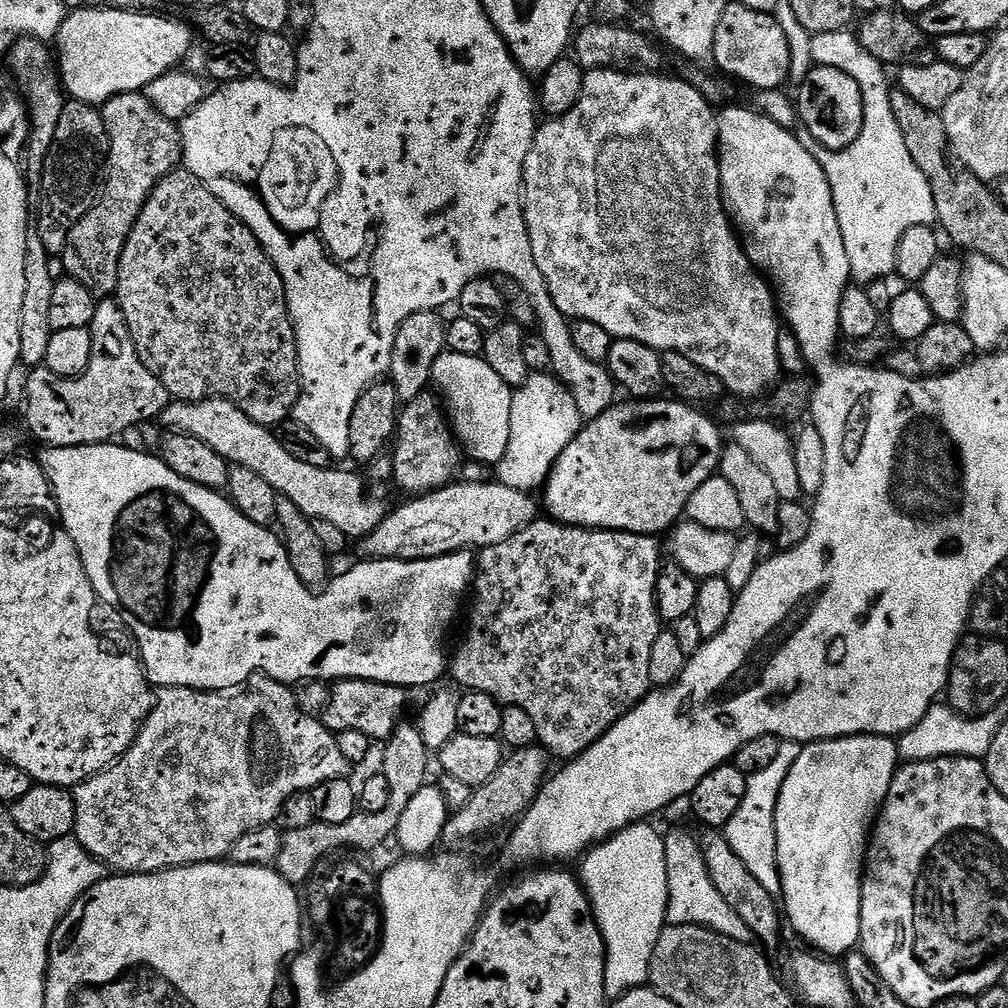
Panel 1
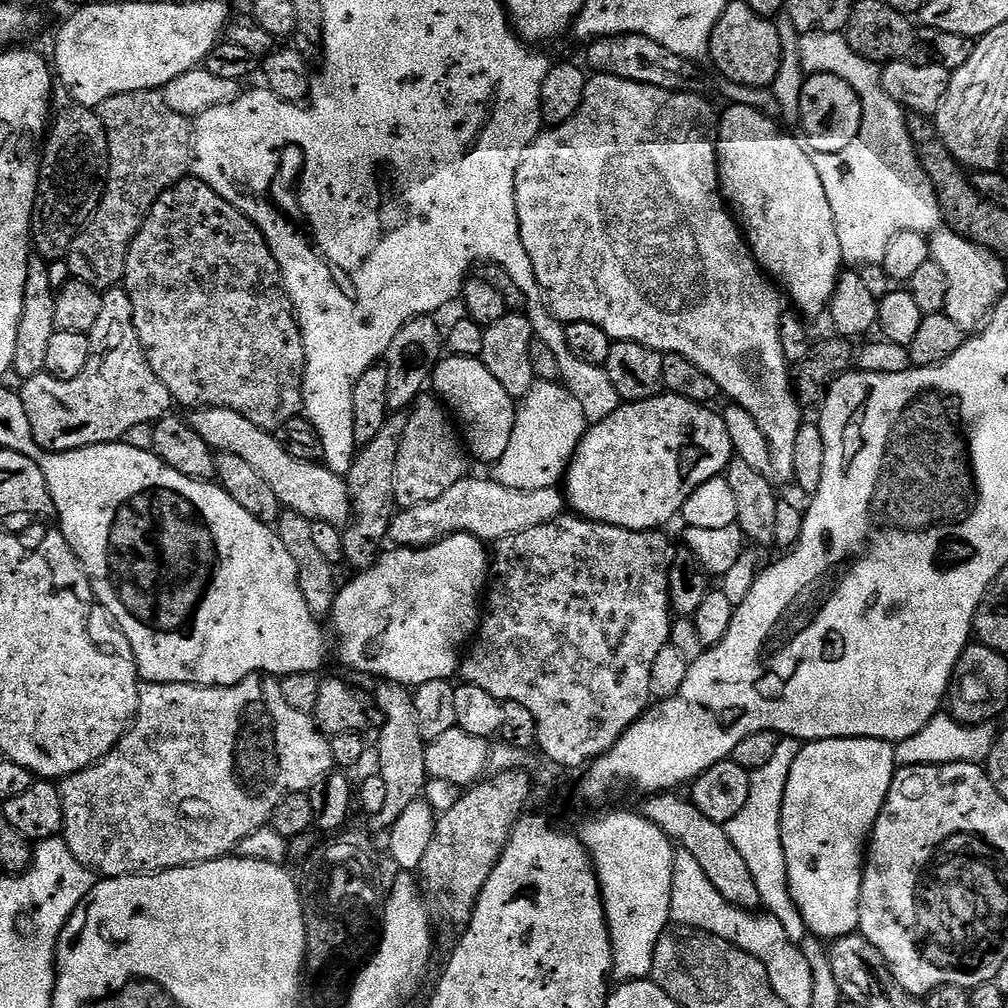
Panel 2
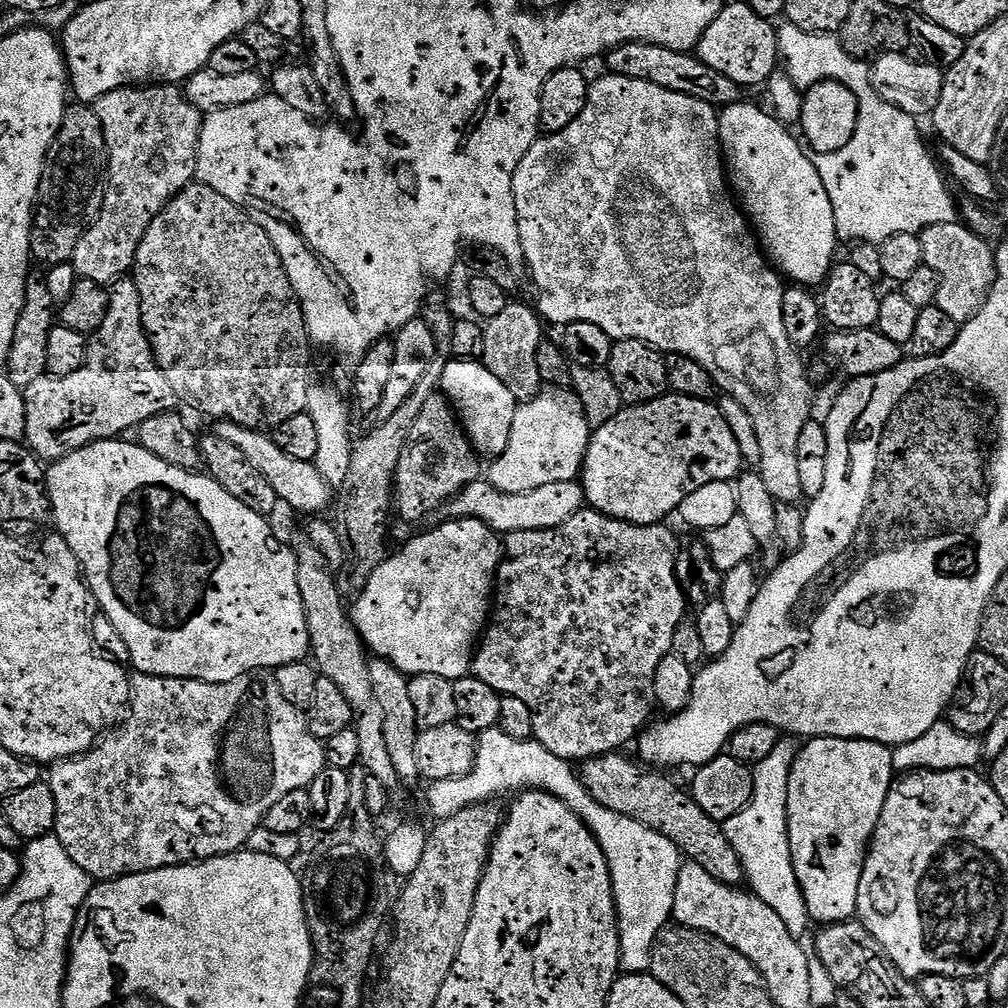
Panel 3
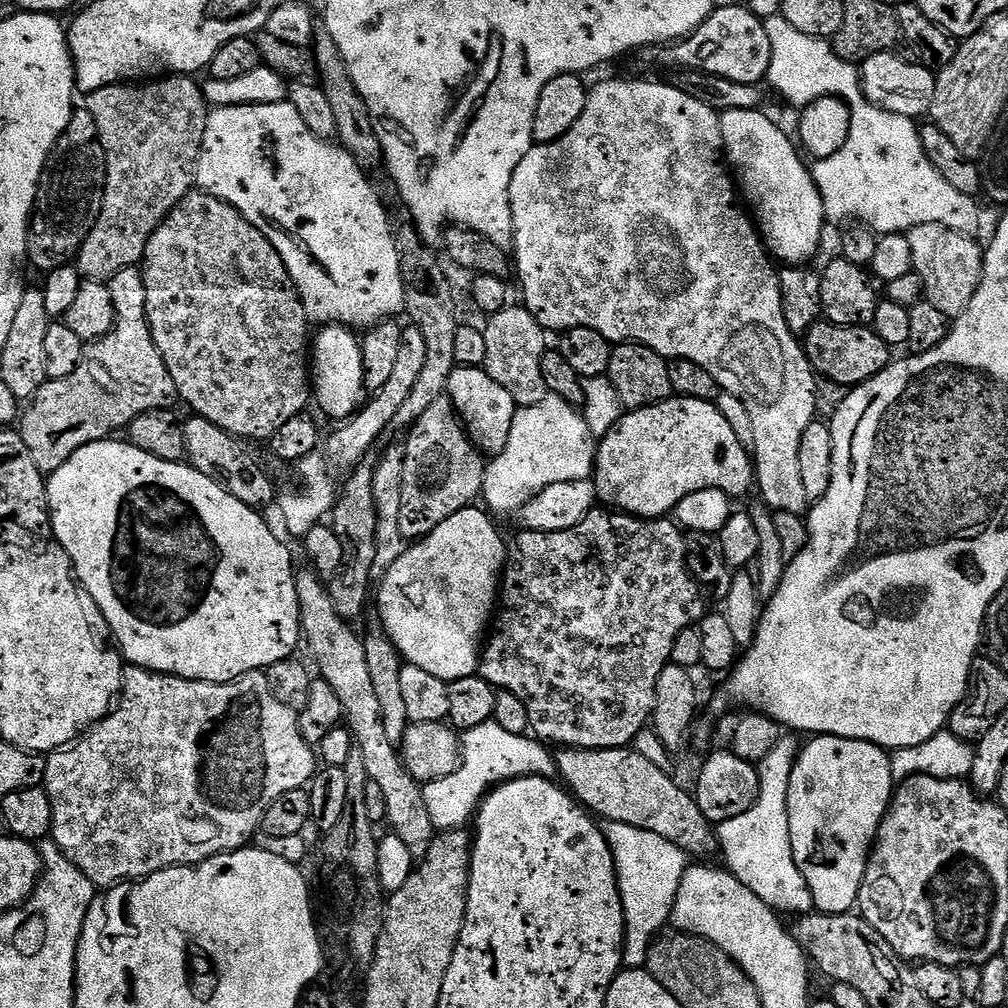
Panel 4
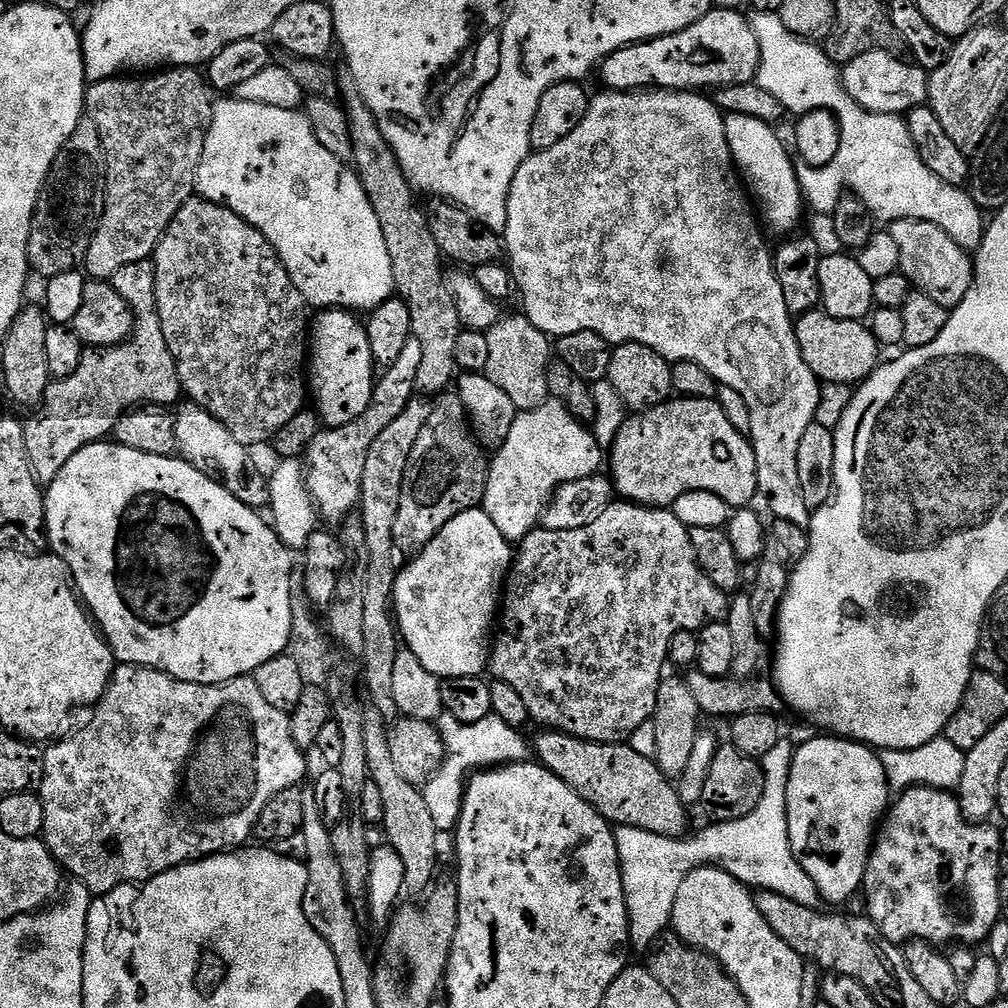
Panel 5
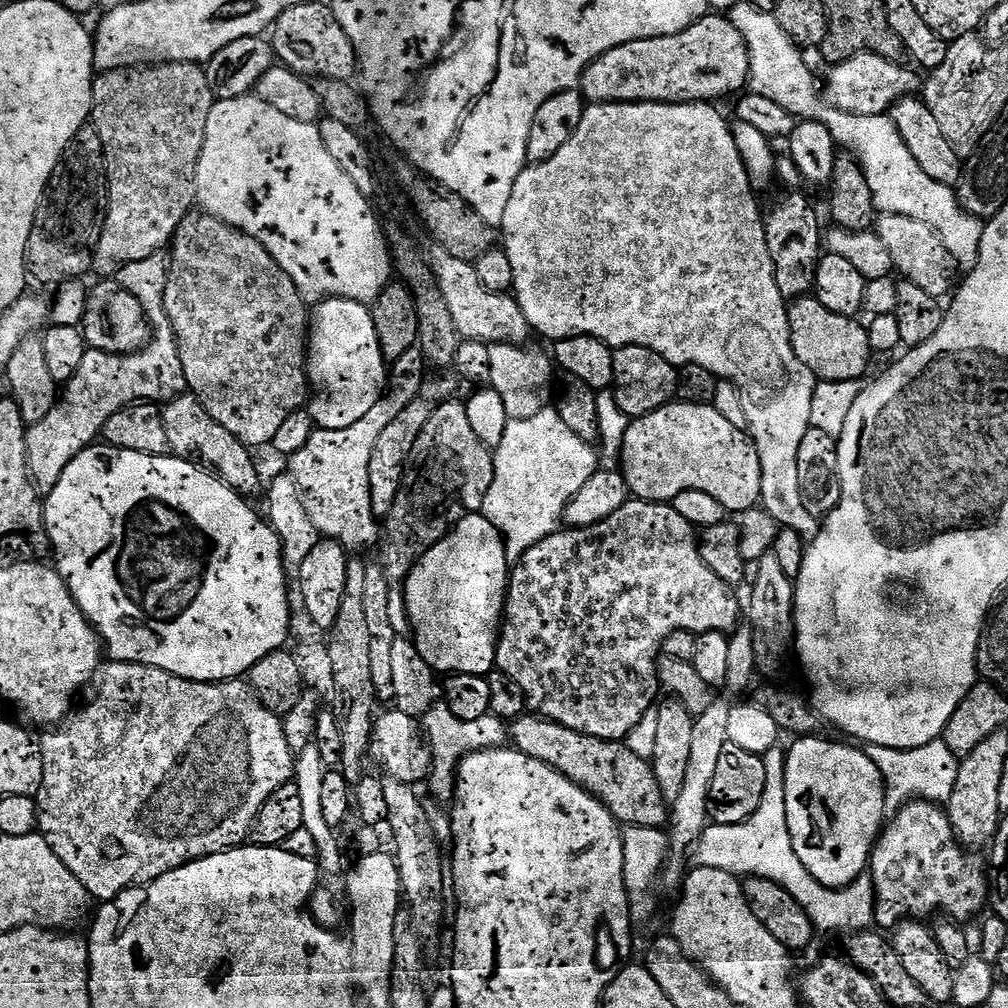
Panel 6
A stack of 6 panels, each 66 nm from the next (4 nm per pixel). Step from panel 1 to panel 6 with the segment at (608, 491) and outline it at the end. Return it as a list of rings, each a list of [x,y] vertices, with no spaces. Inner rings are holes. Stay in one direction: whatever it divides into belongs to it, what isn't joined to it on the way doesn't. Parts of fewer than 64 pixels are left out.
[[[673,402],[645,416],[635,417],[626,430],[619,467],[628,483],[629,493],[637,500],[671,502],[686,490],[702,490],[702,494],[710,494],[710,498],[715,498],[728,514],[739,514],[761,503],[762,474],[756,445],[745,429],[730,426],[711,404]]]

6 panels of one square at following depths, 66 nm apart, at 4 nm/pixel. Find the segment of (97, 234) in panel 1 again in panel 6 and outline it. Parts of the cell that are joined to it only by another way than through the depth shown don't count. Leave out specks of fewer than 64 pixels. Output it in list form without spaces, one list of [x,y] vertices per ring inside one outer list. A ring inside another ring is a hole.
[[[198,64],[119,68],[93,79],[90,124],[102,138],[108,186],[104,225],[92,254],[97,277],[115,277],[122,266],[169,247],[182,218],[196,204],[196,167],[213,103],[208,73]]]

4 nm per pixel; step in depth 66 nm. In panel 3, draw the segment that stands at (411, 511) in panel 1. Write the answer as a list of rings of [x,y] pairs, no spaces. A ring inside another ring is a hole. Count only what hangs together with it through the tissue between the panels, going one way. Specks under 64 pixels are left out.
[[[481,478],[467,485],[447,502],[449,517],[461,520],[480,520],[497,534],[525,532],[526,530],[550,530],[570,522],[574,514],[585,507],[584,486],[579,479],[570,482],[550,482],[550,486],[538,486],[527,494],[506,494],[500,492],[487,479]]]

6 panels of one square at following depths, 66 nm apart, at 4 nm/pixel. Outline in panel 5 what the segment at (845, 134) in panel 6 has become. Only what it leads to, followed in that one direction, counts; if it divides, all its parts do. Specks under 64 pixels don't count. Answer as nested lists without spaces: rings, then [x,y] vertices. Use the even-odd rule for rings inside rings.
[[[756,12],[751,17],[751,22],[760,47],[760,68],[756,71],[755,83],[760,84],[762,90],[774,94],[785,113],[803,114],[814,110],[826,110],[833,112],[838,121],[838,154],[834,154],[834,162],[815,169],[814,176],[820,179],[820,192],[807,193],[806,204],[811,211],[813,208],[814,211],[821,212],[824,218],[831,217],[840,199],[849,192],[867,206],[877,221],[925,220],[949,232],[954,242],[958,242],[958,246],[969,250],[980,247],[986,227],[985,213],[974,202],[971,191],[942,182],[942,178],[938,178],[938,174],[934,174],[934,170],[930,170],[930,166],[922,162],[914,146],[914,138],[910,138],[907,123],[899,115],[887,116],[868,112],[862,106],[858,106],[858,102],[854,102],[854,98],[850,98],[850,94],[844,88],[841,69],[833,64],[823,47],[799,40],[790,30],[786,30],[782,18],[777,13]]]

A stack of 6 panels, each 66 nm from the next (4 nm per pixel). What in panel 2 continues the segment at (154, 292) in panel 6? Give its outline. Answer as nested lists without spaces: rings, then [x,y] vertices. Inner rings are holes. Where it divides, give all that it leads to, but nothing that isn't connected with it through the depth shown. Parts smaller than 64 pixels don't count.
[[[117,286],[108,289],[103,297],[102,310],[98,310],[98,322],[94,322],[92,331],[87,333],[90,362],[86,362],[86,370],[82,370],[78,378],[69,380],[59,380],[43,371],[25,379],[18,388],[27,417],[30,418],[31,429],[34,430],[34,438],[46,451],[78,452],[99,444],[115,444],[123,441],[127,432],[143,424],[151,426],[173,411],[174,401],[170,390],[166,390],[158,374],[154,374],[140,345],[138,330],[134,330],[134,306],[130,306],[130,294],[123,286]]]

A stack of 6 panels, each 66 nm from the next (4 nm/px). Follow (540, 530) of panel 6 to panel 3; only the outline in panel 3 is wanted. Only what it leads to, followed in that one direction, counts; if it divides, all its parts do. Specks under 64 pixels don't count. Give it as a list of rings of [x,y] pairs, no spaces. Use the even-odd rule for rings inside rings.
[[[545,387],[533,400],[521,403],[519,407],[517,407],[516,413],[514,414],[514,427],[510,430],[510,443],[507,444],[506,450],[501,456],[497,456],[491,461],[492,469],[490,469],[489,472],[487,469],[486,479],[489,484],[492,484],[500,492],[505,492],[506,494],[527,494],[530,490],[538,490],[538,486],[550,486],[550,482],[570,482],[571,480],[575,480],[581,475],[584,467],[584,459],[586,458],[586,450],[588,449],[588,439],[591,438],[592,434],[593,429],[588,426],[588,419],[582,410],[582,402],[576,397],[575,392],[573,392],[571,388]]]

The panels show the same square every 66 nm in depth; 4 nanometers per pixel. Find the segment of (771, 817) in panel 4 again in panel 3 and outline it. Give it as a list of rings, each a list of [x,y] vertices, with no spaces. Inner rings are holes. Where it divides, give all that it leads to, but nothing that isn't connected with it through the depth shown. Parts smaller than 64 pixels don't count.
[[[791,734],[781,735],[778,746],[762,762],[754,766],[754,794],[747,806],[734,818],[723,821],[726,838],[730,838],[730,846],[734,846],[734,854],[742,862],[744,879],[753,896],[758,897],[797,938],[810,925],[810,917],[806,910],[806,898],[800,889],[800,883],[794,870],[794,862],[790,854],[790,838],[788,837],[788,787],[790,786],[790,770],[798,758],[802,744]]]

